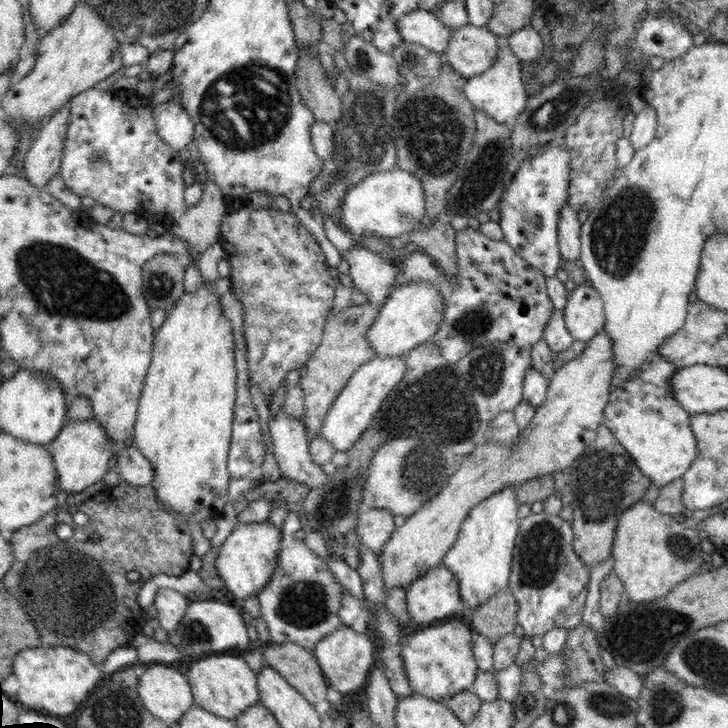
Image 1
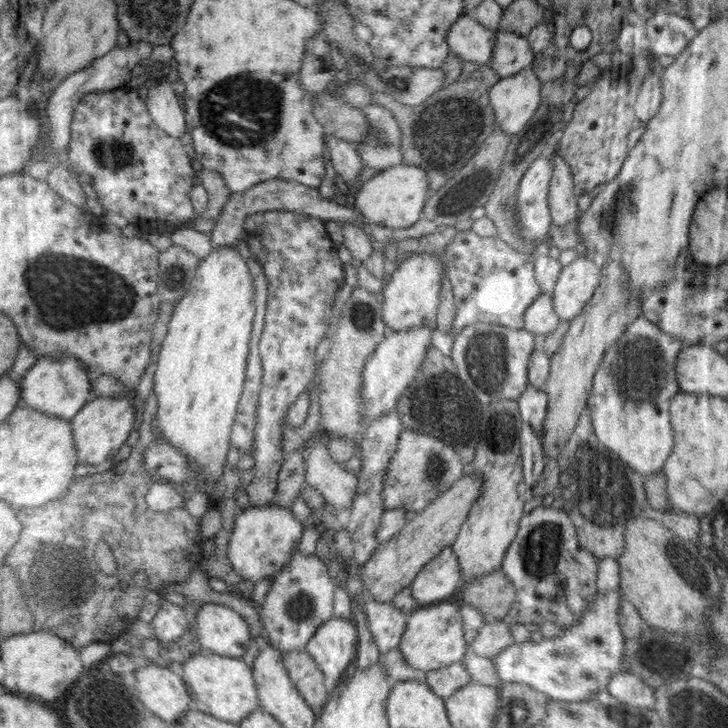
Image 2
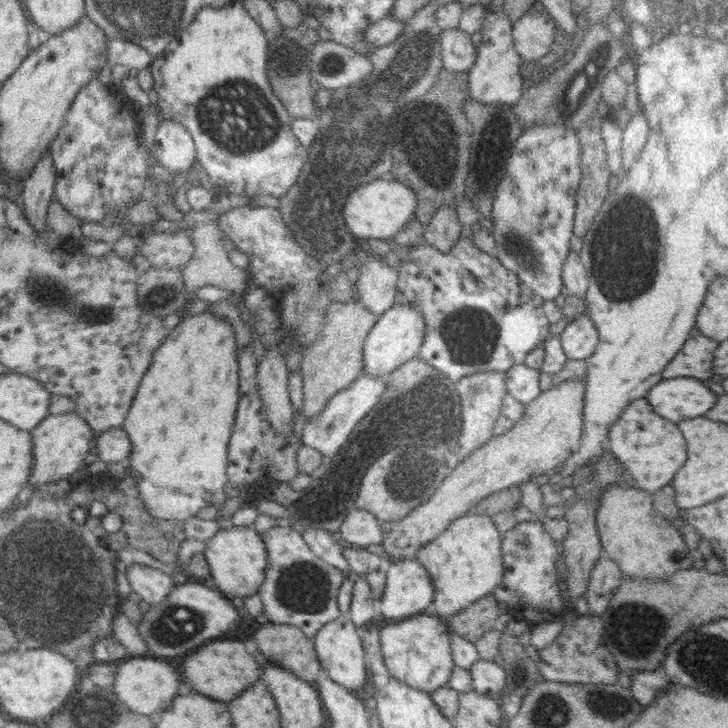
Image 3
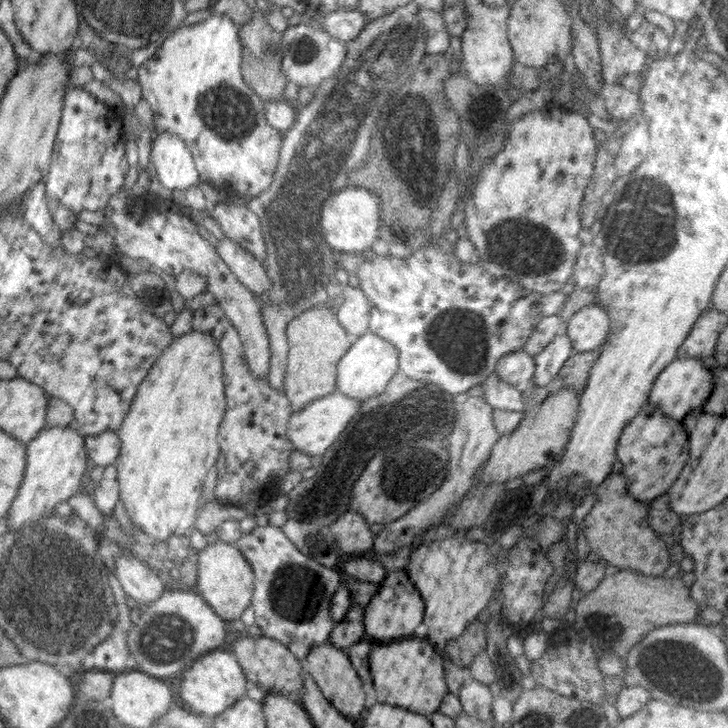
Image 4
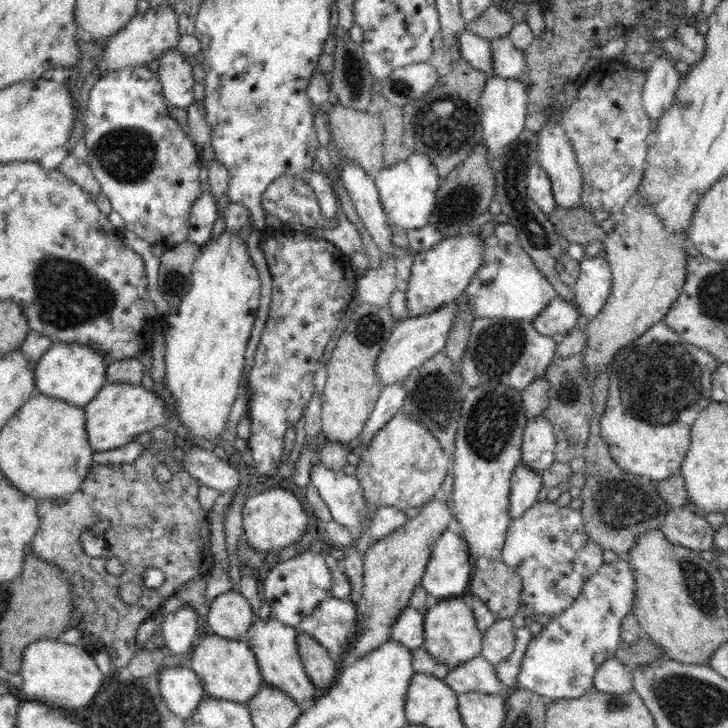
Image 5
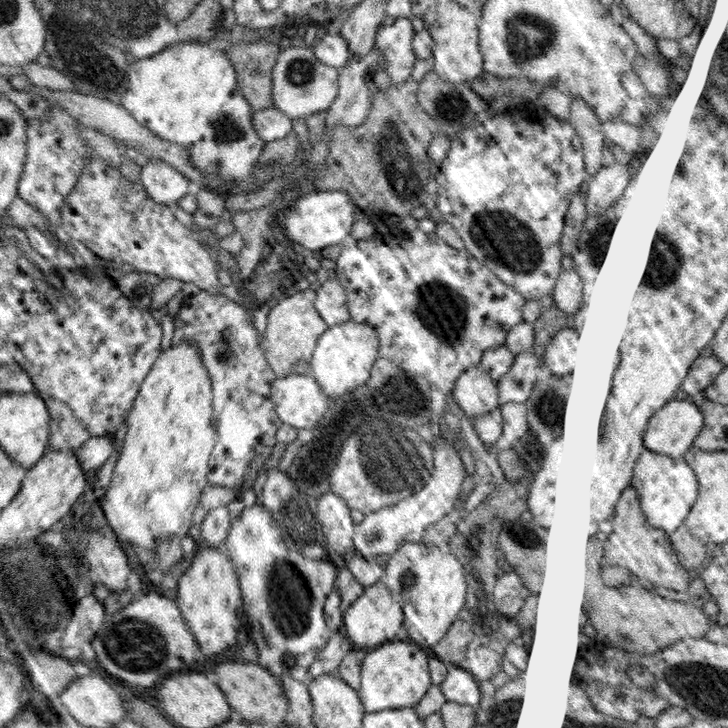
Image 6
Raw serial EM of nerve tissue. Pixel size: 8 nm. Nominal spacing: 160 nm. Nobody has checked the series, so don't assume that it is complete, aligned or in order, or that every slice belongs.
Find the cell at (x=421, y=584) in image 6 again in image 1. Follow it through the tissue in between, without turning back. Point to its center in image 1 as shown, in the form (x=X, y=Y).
(x=482, y=556)

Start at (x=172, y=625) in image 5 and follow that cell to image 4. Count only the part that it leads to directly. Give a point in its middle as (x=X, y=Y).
(x=141, y=583)

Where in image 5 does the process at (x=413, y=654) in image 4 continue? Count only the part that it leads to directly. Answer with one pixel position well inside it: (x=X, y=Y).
(x=451, y=635)

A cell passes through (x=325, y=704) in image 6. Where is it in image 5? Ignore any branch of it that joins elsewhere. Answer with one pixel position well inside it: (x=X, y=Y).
(x=334, y=625)

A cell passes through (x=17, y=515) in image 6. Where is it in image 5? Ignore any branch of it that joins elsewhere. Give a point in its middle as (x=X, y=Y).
(x=118, y=413)

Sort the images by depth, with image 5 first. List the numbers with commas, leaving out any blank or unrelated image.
5, 2, 1, 3, 4, 6

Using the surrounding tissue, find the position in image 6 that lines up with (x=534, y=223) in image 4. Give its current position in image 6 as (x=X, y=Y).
(x=519, y=219)

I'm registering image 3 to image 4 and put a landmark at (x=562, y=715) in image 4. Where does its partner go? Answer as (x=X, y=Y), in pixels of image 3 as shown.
(x=578, y=705)

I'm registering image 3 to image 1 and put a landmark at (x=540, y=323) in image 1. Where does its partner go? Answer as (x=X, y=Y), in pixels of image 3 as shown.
(x=538, y=337)

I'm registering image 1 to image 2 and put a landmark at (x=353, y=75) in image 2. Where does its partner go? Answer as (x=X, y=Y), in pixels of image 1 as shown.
(x=344, y=61)

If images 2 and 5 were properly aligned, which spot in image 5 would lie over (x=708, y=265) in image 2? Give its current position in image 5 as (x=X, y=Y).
(x=724, y=280)

